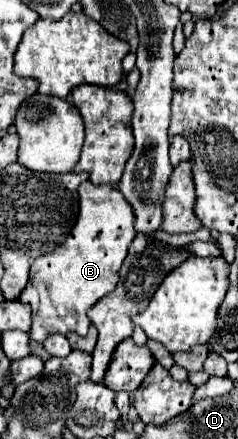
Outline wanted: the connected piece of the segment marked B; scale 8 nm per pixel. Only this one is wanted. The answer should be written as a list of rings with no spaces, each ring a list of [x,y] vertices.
[[[83,182],[79,186],[79,216],[65,238],[65,250],[53,250],[33,262],[33,270],[19,302],[33,310],[31,340],[43,342],[51,334],[87,334],[91,324],[87,310],[115,290],[119,268],[135,240],[135,214],[125,196],[115,186]]]

